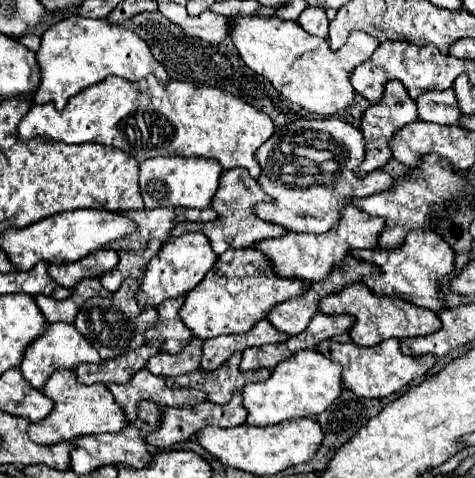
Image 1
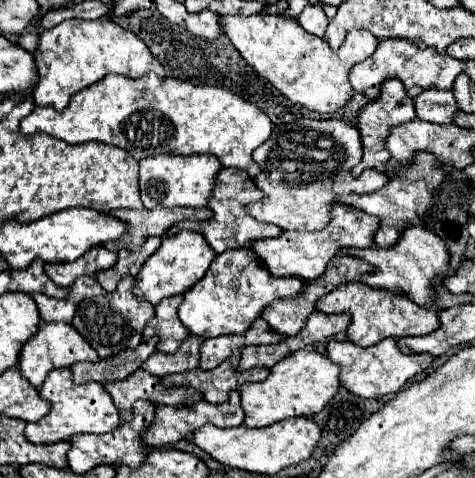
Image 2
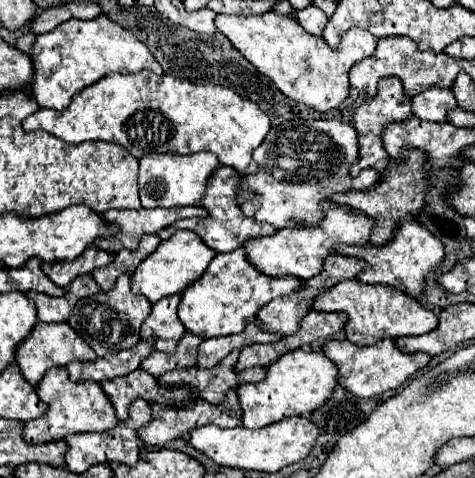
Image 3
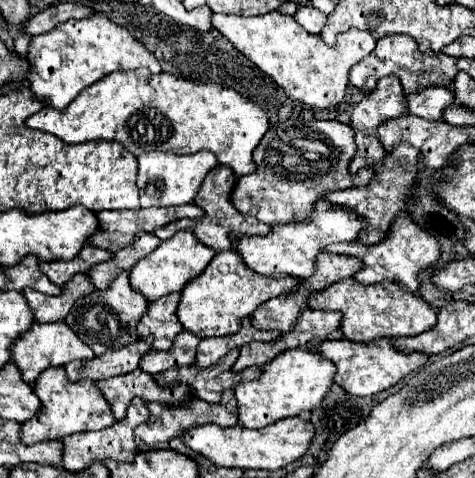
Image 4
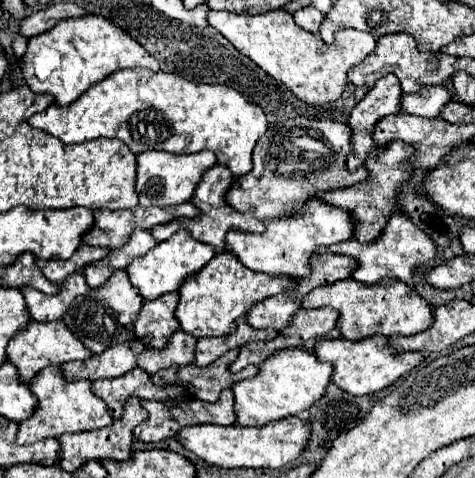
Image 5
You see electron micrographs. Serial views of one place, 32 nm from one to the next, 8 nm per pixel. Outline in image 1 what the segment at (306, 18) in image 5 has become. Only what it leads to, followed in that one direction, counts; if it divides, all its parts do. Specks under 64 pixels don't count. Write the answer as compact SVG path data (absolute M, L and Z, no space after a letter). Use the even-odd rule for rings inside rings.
M308 6L308 8L298 16L298 24L300 24L306 32L310 32L310 34L322 38L322 40L328 40L328 18L326 18L326 12L324 12L322 8L312 8L312 6Z

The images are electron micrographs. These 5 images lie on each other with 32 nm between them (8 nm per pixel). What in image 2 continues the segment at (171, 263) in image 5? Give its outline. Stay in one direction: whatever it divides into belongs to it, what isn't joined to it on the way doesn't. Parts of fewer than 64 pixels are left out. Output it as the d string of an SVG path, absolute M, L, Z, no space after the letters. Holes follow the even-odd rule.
M182 230L178 236L164 238L158 252L146 260L144 268L140 270L134 292L136 292L138 300L146 300L152 306L156 306L156 304L160 304L162 298L170 298L170 296L188 292L196 282L200 282L204 278L204 274L208 272L214 258L216 258L216 254L212 252L210 244L204 240L204 236L200 232Z

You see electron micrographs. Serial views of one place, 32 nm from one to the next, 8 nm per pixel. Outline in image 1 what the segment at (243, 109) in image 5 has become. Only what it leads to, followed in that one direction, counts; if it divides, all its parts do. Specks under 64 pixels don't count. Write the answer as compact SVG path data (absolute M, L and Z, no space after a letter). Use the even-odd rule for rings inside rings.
M104 80L104 84L96 84L96 88L88 88L88 92L80 92L68 100L66 108L60 112L54 104L32 104L28 114L20 120L16 138L22 142L34 138L46 138L52 142L64 144L84 144L96 142L102 146L118 148L130 154L134 160L142 162L154 156L184 156L184 158L214 158L220 162L224 170L230 168L246 168L252 178L260 176L260 164L256 160L256 150L274 134L274 124L268 114L244 104L244 100L208 86L192 86L188 82L172 80L168 88L164 88L158 80L140 80L140 84L128 84L124 80Z

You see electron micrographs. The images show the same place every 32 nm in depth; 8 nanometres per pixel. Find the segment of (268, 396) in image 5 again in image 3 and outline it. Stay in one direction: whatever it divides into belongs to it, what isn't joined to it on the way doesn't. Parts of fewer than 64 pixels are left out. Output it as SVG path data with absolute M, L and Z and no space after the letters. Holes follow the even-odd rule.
M304 348L284 354L276 364L268 366L264 380L254 384L240 384L238 398L242 406L242 426L264 428L290 416L306 416L316 412L330 400L338 386L338 368L324 354L308 352Z

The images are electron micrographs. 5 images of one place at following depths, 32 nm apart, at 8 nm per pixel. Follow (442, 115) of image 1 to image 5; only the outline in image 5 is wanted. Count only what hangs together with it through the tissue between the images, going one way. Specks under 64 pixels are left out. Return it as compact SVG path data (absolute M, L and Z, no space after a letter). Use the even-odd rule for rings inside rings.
M428 86L414 94L402 94L402 110L422 118L438 118L450 100L452 96L444 86Z

